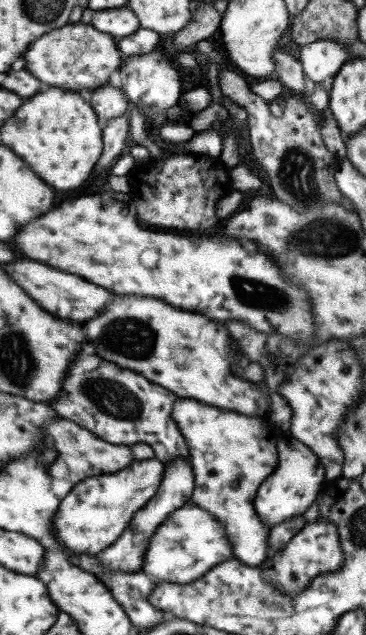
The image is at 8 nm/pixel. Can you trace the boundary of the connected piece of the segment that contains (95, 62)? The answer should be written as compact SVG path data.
M80 20L78 22L65 26L63 30L53 30L47 38L35 42L35 46L31 46L31 54L27 54L27 66L35 76L51 86L63 90L97 90L109 80L116 80L111 76L121 68L125 58L121 56L114 37Z

